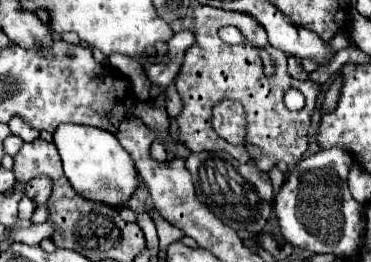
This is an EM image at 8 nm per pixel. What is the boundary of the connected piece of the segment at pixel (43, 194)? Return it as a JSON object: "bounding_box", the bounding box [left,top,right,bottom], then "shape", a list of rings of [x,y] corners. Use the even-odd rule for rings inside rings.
{"bounding_box":[25,175,51,207],"shape":[[[41,175],[41,177],[35,177],[35,179],[27,181],[27,185],[25,185],[25,195],[27,195],[37,207],[45,205],[47,199],[49,199],[49,195],[51,195],[51,179]]]}

